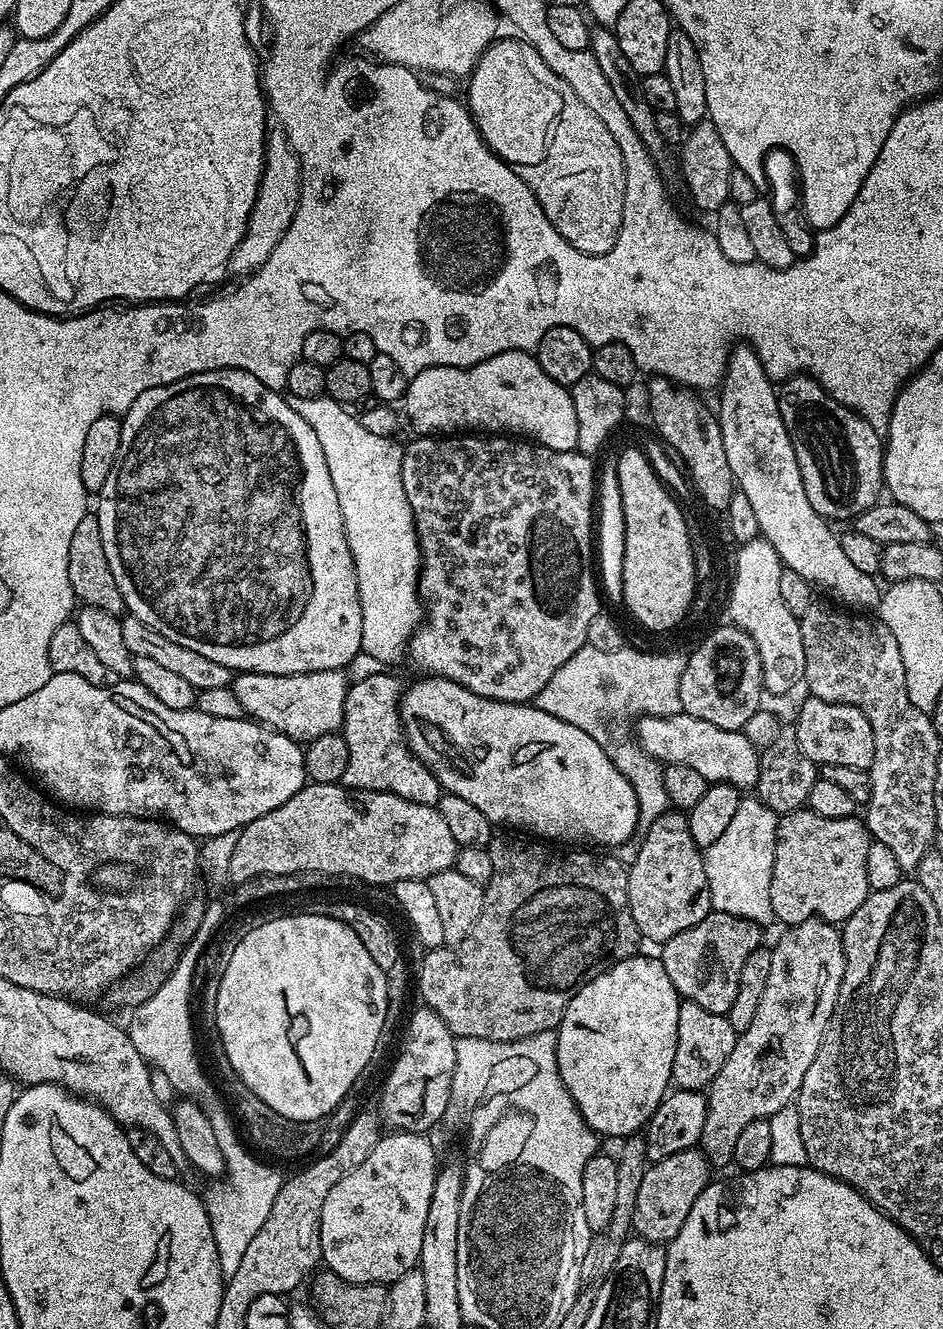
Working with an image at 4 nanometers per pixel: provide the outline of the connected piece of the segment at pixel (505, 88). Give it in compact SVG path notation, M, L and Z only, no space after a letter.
M497 38L480 56L479 62L472 69L472 75L467 77L466 80L466 84L468 84L468 104L466 103L466 108L472 121L476 123L476 129L480 131L480 137L488 143L488 147L492 149L493 153L508 164L511 160L514 160L514 162L536 162L538 156L536 156L534 150L540 150L540 140L534 134L538 128L528 124L532 120L522 120L522 118L518 118L520 114L516 114L518 112L516 110L518 108L516 106L518 102L518 85L516 85L518 70L520 70L520 66L526 68L526 60L522 62L522 54L528 54L528 44L523 39L503 40L503 38Z

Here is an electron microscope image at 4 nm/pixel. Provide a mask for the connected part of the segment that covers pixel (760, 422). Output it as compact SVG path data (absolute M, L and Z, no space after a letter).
M740 342L733 347L728 353L728 365L724 371L724 378L720 381L718 395L720 395L720 408L718 407L718 419L720 429L722 430L722 446L726 446L726 462L730 462L730 470L732 471L732 479L735 480L738 491L746 494L746 498L750 502L750 506L754 509L754 515L758 517L758 526L760 527L760 536L770 542L770 546L774 546L774 550L778 554L781 565L784 568L794 570L794 574L802 574L802 578L806 578L806 582L812 585L813 589L820 590L825 588L828 592L833 592L838 599L841 600L841 605L847 606L852 610L868 610L864 608L879 609L880 598L882 595L881 585L876 585L878 582L876 576L870 574L862 574L862 570L857 570L849 560L846 559L846 554L840 545L840 536L837 533L832 533L833 525L825 520L823 516L814 510L814 506L810 506L810 498L806 498L806 486L802 486L802 474L798 470L798 458L794 454L794 446L790 442L790 434L786 430L786 426L782 422L782 414L778 410L778 398L776 397L778 388L777 385L766 374L766 370L762 366L762 362L758 358L756 351L751 348L746 342Z

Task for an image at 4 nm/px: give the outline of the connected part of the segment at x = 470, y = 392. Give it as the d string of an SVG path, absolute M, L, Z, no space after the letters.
M510 350L494 354L494 358L486 358L486 362L478 362L469 368L434 366L422 370L417 376L409 379L402 407L406 424L413 428L413 433L421 436L460 434L465 430L479 430L484 434L519 434L559 452L577 451L578 418L574 415L572 393L565 385L554 382L554 378L550 378L546 370L542 370L532 352Z

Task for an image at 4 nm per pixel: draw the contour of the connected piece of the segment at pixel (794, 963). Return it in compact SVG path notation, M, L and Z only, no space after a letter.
M813 918L793 924L785 932L788 933L777 944L771 945L770 978L766 978L766 991L758 1002L754 1022L750 1022L750 1026L737 1035L734 1050L730 1050L730 1058L726 1058L722 1070L718 1070L706 1092L706 1126L702 1126L698 1147L712 1166L732 1164L734 1142L738 1142L738 1134L742 1134L750 1122L767 1120L795 1101L802 1086L802 1078L806 1078L806 1070L810 1070L810 1062L814 1062L814 1054L818 1054L818 1046L836 1005L844 973L844 938L841 929L835 923Z

